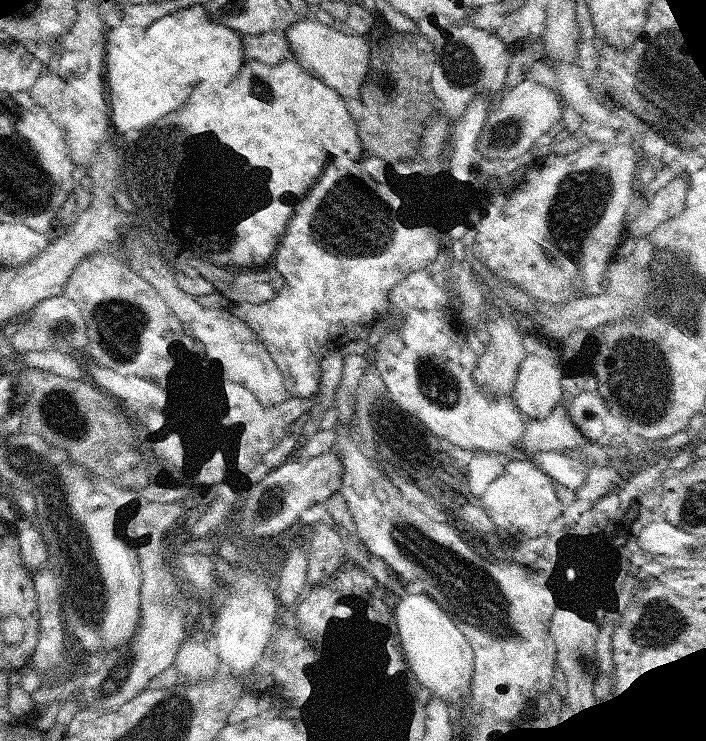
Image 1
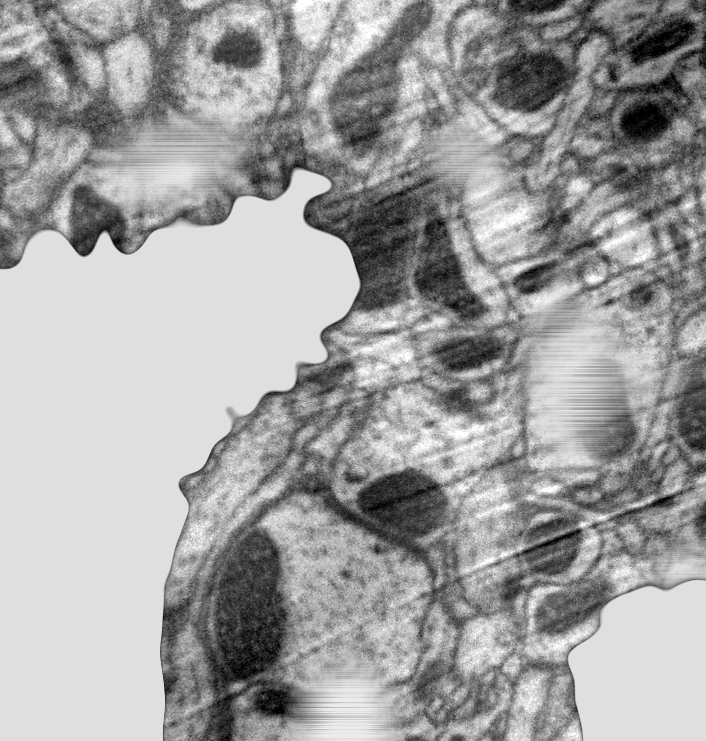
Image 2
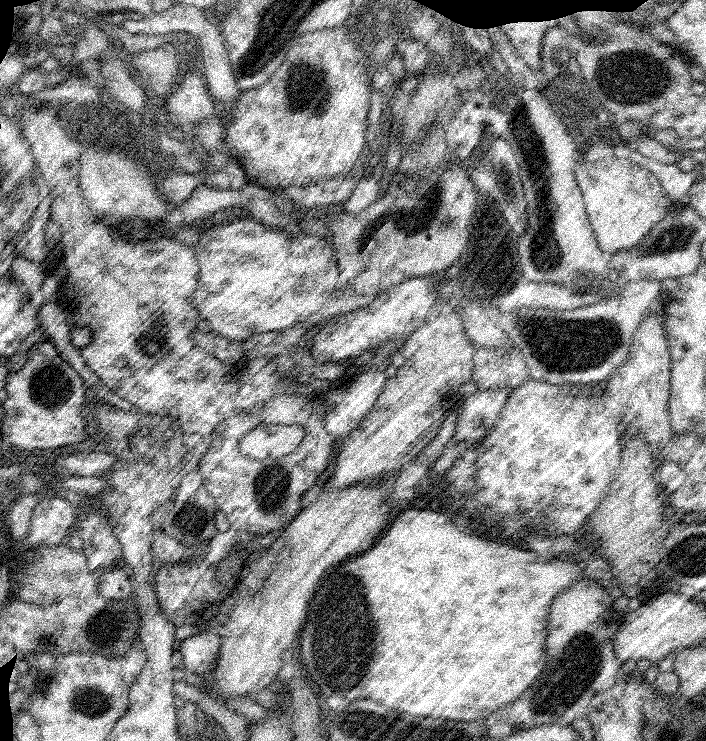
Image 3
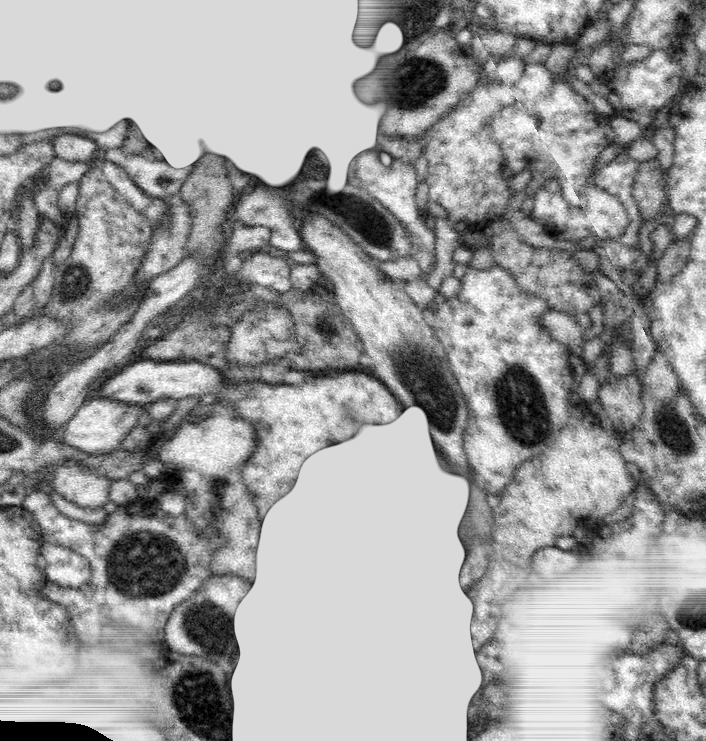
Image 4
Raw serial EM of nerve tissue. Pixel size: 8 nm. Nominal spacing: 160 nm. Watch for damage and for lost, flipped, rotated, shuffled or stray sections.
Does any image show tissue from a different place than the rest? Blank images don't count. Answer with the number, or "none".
none

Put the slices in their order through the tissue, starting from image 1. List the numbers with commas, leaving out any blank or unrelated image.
1, 2, 3, 4

